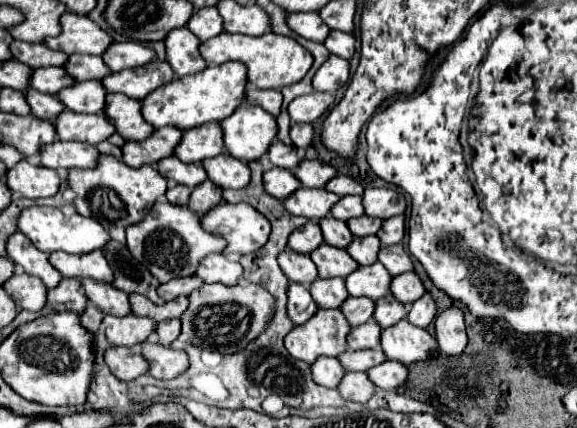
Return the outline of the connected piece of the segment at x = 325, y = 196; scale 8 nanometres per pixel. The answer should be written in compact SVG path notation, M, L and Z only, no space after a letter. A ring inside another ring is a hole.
M299 188L283 204L293 216L303 216L309 220L321 220L329 216L329 210L339 202L339 196L323 188Z

